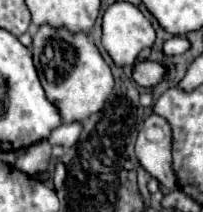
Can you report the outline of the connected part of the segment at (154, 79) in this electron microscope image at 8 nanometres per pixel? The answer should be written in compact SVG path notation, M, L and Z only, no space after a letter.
M143 60L133 66L133 80L141 88L157 86L165 78L165 74L167 74L167 70L159 62L153 62L153 60Z

